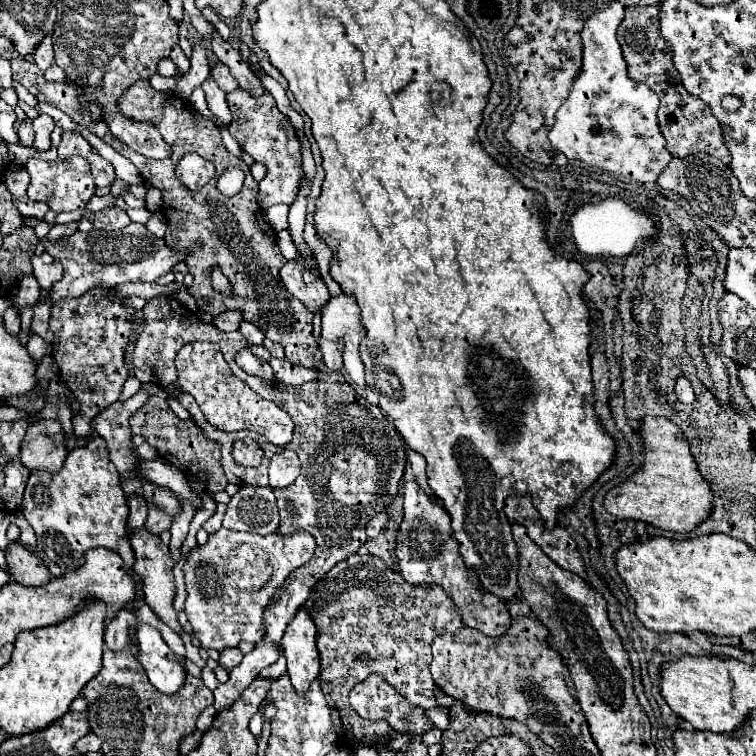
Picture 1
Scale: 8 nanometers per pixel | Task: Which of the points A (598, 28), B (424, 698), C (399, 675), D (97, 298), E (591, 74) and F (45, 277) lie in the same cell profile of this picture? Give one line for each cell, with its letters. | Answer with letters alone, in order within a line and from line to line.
A E
B C
D
F

